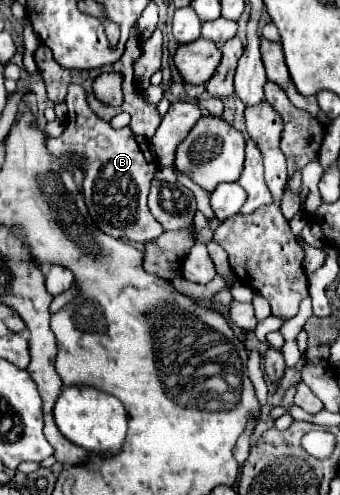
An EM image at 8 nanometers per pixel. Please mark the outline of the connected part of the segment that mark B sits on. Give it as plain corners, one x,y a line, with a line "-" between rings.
70,84
66,94
66,128
62,136
48,138
48,150
54,156
68,156
68,154
84,154
86,156
86,176
84,176
84,196
86,206
90,210
92,220
98,228
112,238
148,244
156,240
164,228
154,220
152,212
148,210
148,186
156,172
156,160
148,150
148,140
136,136
126,126
124,130
114,130
108,122
98,118
94,110
88,106
86,92
78,88
78,84

